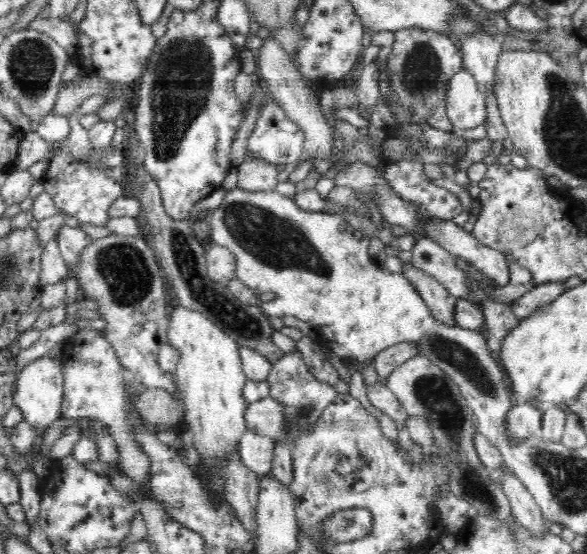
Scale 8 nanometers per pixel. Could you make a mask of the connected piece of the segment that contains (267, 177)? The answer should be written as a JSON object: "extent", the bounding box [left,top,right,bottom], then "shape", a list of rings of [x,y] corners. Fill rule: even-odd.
{"extent":[238,159,280,192],"shape":[[[246,159],[238,168],[238,187],[247,192],[276,190],[280,172],[277,166],[262,159]]]}

